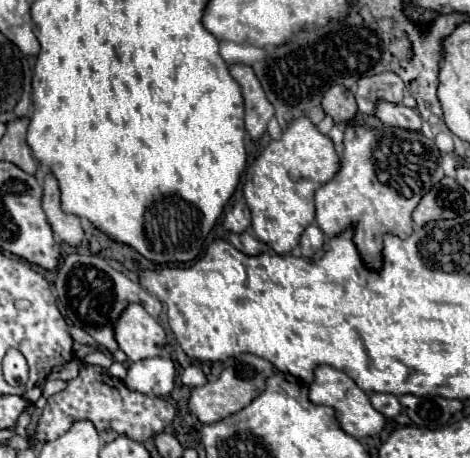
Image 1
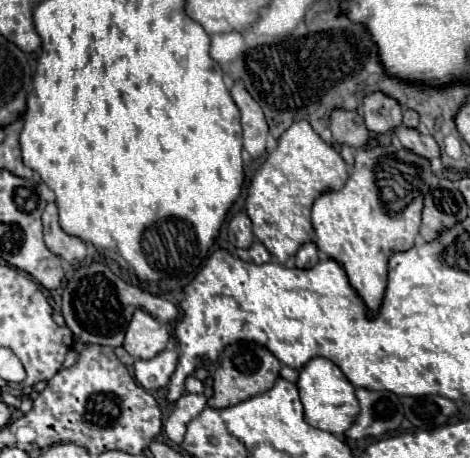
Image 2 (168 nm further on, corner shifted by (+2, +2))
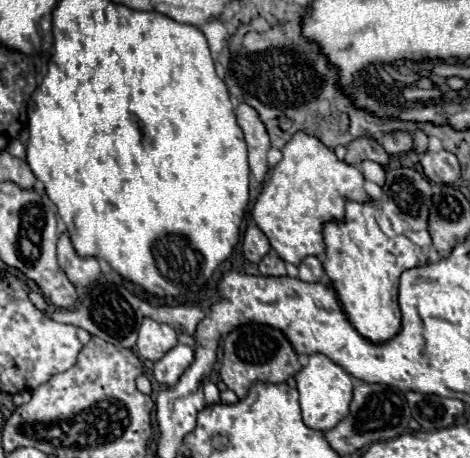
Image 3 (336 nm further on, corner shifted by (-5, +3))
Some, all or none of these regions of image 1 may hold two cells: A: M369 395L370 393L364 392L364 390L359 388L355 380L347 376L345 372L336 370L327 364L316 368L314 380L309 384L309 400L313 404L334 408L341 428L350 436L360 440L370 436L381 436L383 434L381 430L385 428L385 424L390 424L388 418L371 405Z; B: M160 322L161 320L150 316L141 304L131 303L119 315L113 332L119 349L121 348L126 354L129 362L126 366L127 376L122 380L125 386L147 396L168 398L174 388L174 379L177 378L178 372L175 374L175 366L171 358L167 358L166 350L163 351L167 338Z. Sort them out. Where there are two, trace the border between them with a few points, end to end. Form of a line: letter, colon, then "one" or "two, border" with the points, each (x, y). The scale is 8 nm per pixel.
A: one
B: two, border (165, 353), (147, 357), (129, 363)

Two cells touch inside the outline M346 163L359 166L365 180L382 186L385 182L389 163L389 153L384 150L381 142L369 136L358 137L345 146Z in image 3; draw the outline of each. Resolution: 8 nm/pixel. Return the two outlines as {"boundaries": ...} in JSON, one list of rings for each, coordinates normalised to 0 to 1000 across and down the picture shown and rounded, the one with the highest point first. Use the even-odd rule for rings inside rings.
{"boundaries":[[[[785,297],[762,299],[734,319],[736,356],[764,362],[768,352],[787,349],[828,367],[828,334],[817,328],[811,310]]],[[[774,349],[764,358],[770,382],[777,393],[791,395],[800,404],[813,406],[819,397],[821,371],[813,360],[798,352]]]]}

